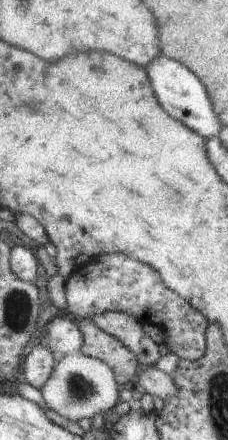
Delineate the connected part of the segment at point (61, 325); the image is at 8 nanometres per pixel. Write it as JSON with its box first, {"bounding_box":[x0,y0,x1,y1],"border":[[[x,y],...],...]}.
{"bounding_box":[42,316,86,358],"border":[[[69,316],[56,317],[44,326],[42,332],[45,334],[43,343],[57,358],[82,352],[86,345],[78,321]]]}

